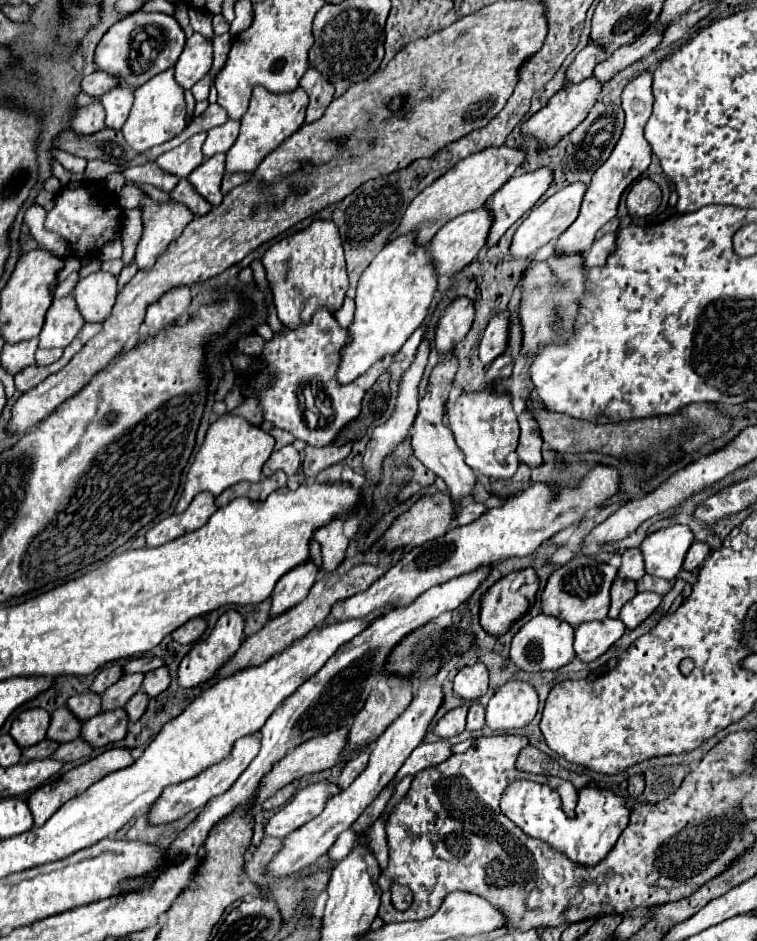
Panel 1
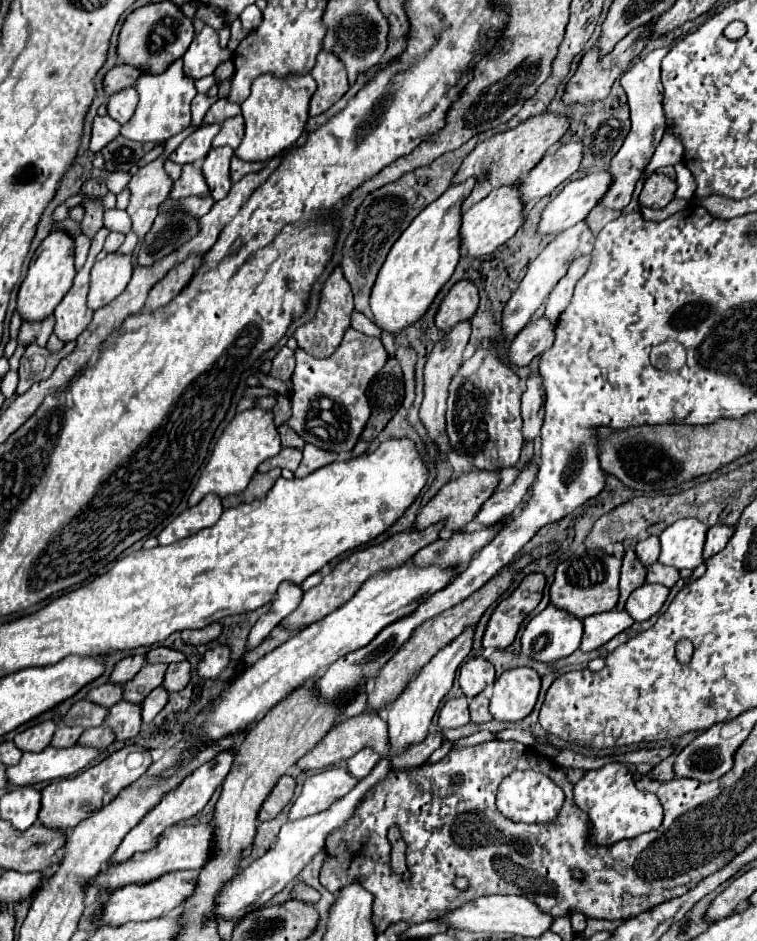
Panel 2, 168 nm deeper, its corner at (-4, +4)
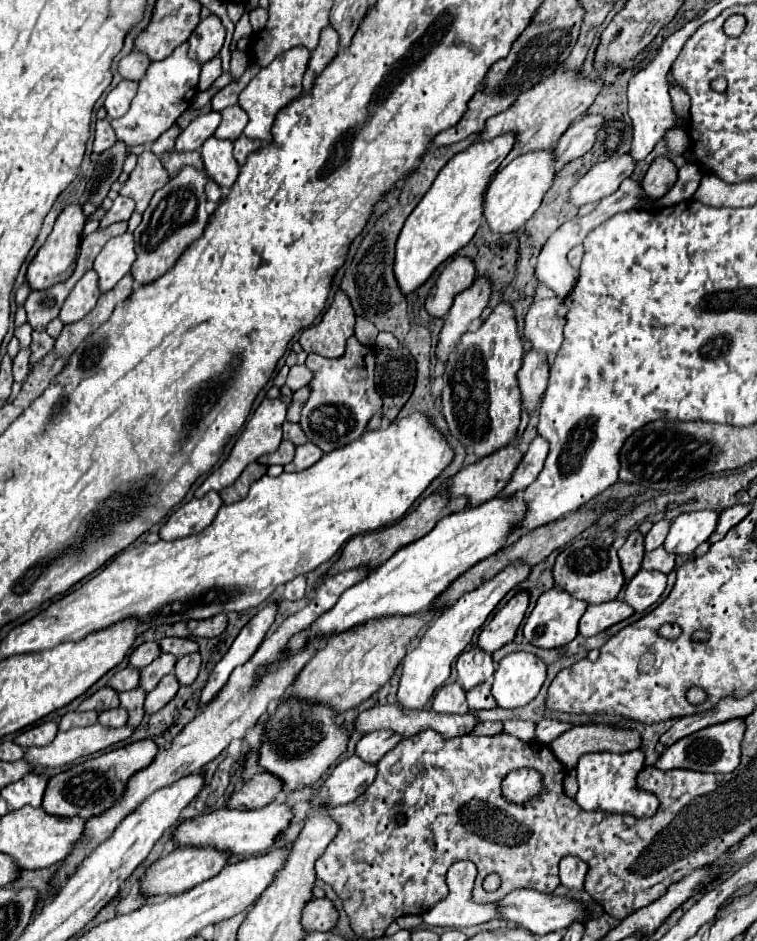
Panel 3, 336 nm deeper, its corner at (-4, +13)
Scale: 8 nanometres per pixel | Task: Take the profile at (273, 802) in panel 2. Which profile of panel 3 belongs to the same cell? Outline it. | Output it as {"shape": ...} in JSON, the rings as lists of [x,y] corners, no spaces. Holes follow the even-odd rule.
{"shape":[[[258,771],[246,779],[228,799],[228,809],[260,809],[266,807],[282,789],[282,781],[272,777],[266,771]]]}

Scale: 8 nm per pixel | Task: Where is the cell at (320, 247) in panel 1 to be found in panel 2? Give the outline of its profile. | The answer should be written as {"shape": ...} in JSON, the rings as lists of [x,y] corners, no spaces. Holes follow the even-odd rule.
{"shape":[[[336,266],[332,270],[332,274],[328,276],[328,280],[324,282],[324,288],[320,292],[320,300],[318,300],[318,310],[316,310],[314,318],[308,320],[306,324],[302,324],[300,328],[296,328],[296,332],[294,332],[298,346],[314,358],[328,358],[336,350],[336,346],[340,344],[344,330],[350,326],[352,310],[354,310],[354,304],[352,304],[350,284],[346,282],[342,268]]]}

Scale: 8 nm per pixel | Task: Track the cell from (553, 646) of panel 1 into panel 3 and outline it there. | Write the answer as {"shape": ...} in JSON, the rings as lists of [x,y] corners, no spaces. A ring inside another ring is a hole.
{"shape":[[[558,587],[544,591],[538,597],[534,611],[526,619],[526,625],[524,625],[526,641],[532,643],[534,647],[542,647],[542,649],[554,649],[554,647],[562,647],[562,645],[570,643],[578,635],[578,621],[584,615],[586,607],[588,607],[586,601],[578,601],[570,593],[566,593]]]}

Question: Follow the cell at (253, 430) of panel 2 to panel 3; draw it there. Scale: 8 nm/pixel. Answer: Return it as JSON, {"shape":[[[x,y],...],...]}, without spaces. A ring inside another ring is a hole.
{"shape":[[[264,399],[260,403],[260,407],[254,411],[254,415],[248,419],[246,429],[238,437],[238,441],[232,447],[228,459],[206,477],[206,481],[196,489],[196,497],[204,497],[208,491],[220,491],[224,487],[230,487],[236,481],[236,477],[246,469],[246,465],[254,463],[260,455],[266,455],[266,453],[276,451],[278,445],[280,445],[280,441],[282,441],[282,423],[286,419],[286,409],[288,409],[286,403],[282,403],[280,399],[272,399],[272,401],[270,399]]]}

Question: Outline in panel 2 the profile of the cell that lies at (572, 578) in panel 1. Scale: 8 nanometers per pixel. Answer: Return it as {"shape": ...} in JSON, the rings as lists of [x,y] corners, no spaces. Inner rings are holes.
{"shape":[[[586,550],[580,556],[570,556],[556,568],[556,580],[550,586],[550,604],[574,614],[578,620],[586,616],[614,610],[618,602],[618,578],[622,560],[608,556],[602,550]]]}

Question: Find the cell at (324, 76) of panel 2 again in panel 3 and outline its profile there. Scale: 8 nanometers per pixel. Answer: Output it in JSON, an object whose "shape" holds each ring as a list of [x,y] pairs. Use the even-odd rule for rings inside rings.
{"shape":[[[328,25],[328,27],[322,29],[322,33],[320,33],[320,43],[318,43],[318,47],[312,51],[312,55],[310,55],[308,69],[306,69],[304,79],[302,79],[304,91],[310,91],[310,89],[312,89],[314,77],[336,57],[338,51],[340,51],[338,33]]]}

